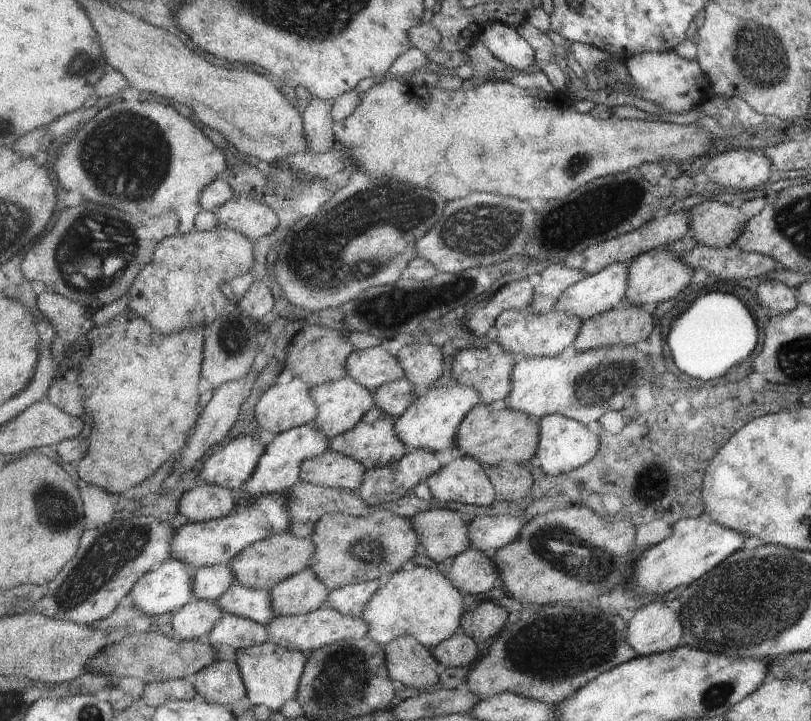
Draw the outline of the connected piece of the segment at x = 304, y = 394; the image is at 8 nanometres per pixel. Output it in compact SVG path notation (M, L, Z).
M303 379L267 389L255 407L255 420L262 430L278 435L303 425L313 424L318 415L312 387Z

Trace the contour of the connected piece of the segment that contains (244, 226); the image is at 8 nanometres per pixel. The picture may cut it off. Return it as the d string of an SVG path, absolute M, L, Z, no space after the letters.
M243 193L236 194L232 201L217 210L215 216L217 216L219 228L244 234L252 241L273 234L282 217L271 207Z

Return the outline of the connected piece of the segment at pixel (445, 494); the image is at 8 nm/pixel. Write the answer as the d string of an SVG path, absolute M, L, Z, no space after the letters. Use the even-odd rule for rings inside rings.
M461 456L430 476L426 483L440 501L452 500L480 507L493 506L496 486L477 459Z

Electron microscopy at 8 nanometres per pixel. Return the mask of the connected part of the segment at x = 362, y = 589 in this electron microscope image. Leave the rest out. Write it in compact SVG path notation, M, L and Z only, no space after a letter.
M376 580L333 589L331 597L328 598L328 606L344 615L359 618L367 609L368 602L379 592L381 587L381 582Z

